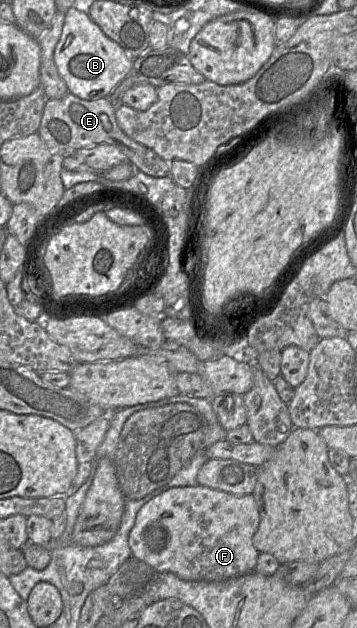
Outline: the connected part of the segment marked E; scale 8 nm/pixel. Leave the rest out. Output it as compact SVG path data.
M68 92L61 99L49 99L44 106L38 134L52 152L63 156L73 155L81 148L110 144L123 152L136 170L152 177L171 177L170 162L122 131L116 120L116 104L108 98L88 101Z

